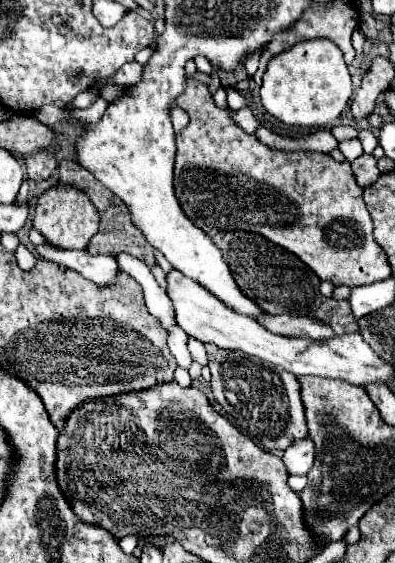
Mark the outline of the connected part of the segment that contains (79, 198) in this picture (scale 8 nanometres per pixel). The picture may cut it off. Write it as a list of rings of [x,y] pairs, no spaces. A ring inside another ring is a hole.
[[[55,186],[49,188],[39,196],[33,216],[33,228],[43,234],[43,238],[55,246],[65,250],[83,250],[91,236],[97,232],[99,226],[99,212],[91,204],[91,200],[73,186]]]

